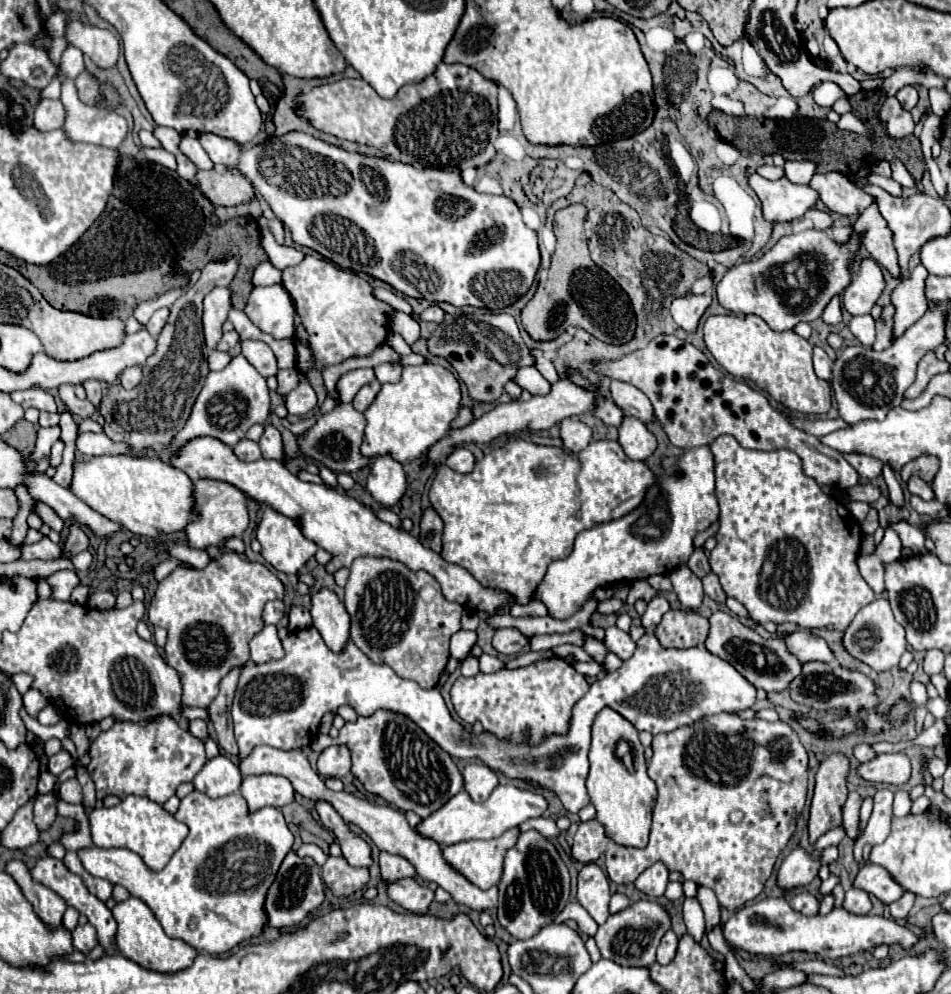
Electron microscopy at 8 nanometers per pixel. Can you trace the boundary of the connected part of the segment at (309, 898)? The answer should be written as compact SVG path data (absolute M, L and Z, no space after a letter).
M288 852L284 858L276 880L268 888L264 910L266 910L266 926L274 928L290 928L300 924L314 908L324 902L324 884L320 878L320 868L312 858L300 858L294 852Z

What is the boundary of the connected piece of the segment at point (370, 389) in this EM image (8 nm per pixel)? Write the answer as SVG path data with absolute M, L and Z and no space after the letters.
M374 378L370 384L366 384L366 386L362 386L360 388L360 392L356 394L356 398L354 398L354 408L356 410L360 410L360 412L364 412L364 408L368 408L368 404L372 404L372 400L376 398L376 392L380 392L380 382Z

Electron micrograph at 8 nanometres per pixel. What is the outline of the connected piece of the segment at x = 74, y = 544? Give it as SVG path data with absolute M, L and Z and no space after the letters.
M72 526L70 528L70 536L66 540L66 548L64 548L64 558L70 558L72 554L78 554L82 550L88 548L88 538L82 532L80 526Z

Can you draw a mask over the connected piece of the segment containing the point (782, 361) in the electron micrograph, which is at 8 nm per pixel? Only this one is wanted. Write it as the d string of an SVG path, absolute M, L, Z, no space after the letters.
M710 316L704 324L704 342L724 370L768 392L786 408L802 414L830 410L830 384L814 374L812 346L796 332L772 332L758 316Z

